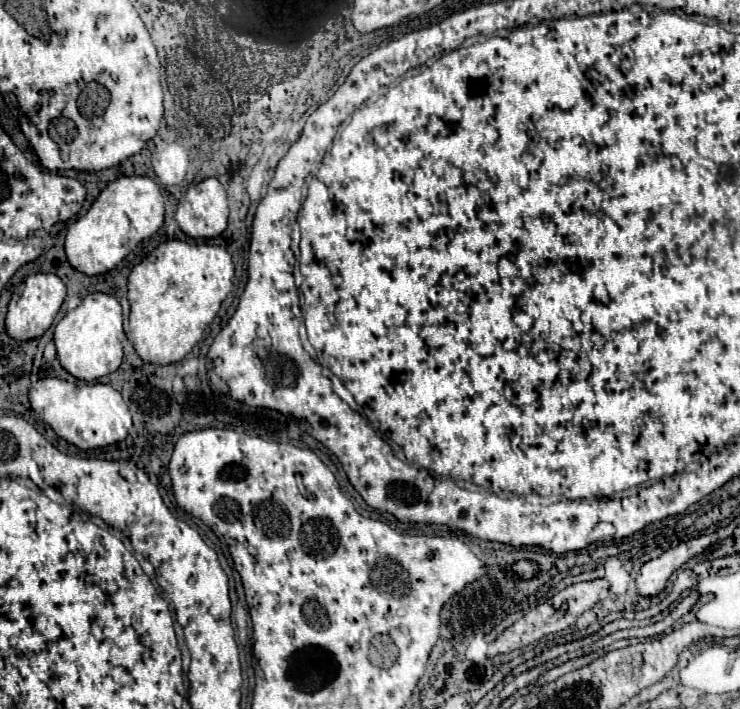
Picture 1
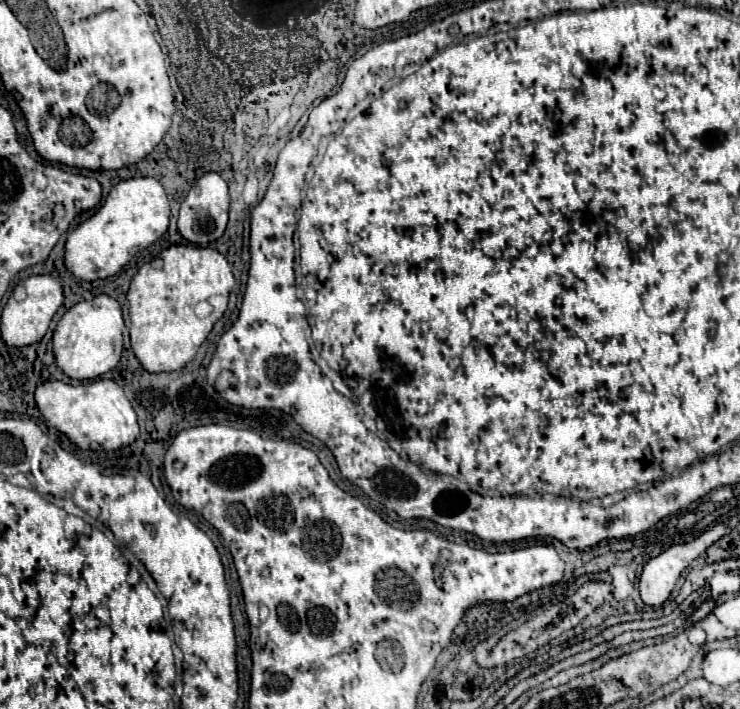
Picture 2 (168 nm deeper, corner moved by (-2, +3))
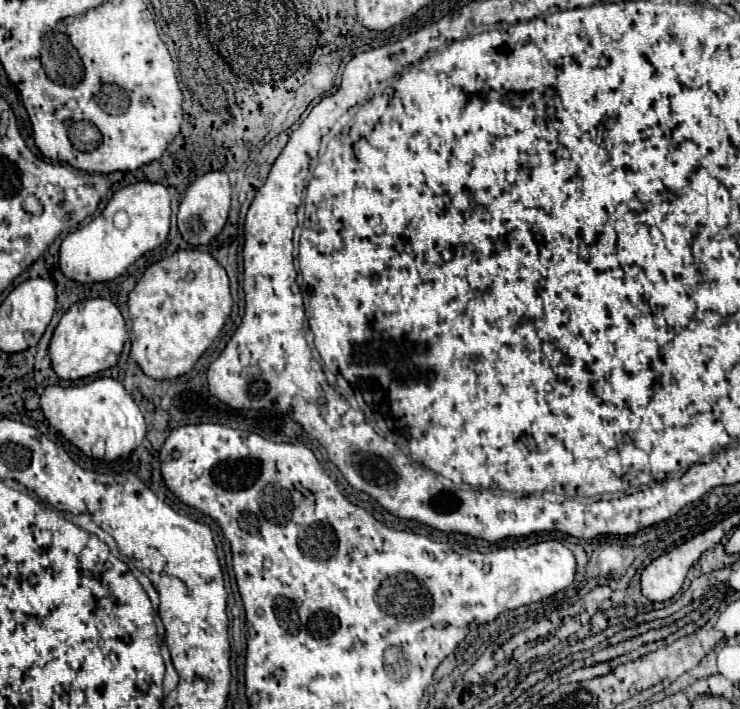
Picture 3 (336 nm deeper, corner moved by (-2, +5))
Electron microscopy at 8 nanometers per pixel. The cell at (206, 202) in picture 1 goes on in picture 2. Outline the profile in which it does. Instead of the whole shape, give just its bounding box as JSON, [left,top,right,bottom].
[178,173,230,247]

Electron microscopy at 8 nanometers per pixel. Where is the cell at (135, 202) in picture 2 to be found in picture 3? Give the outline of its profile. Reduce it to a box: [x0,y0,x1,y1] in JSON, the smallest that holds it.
[60,181,170,283]

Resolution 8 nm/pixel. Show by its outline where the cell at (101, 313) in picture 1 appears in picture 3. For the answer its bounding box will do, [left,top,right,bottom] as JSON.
[48,299,128,379]

